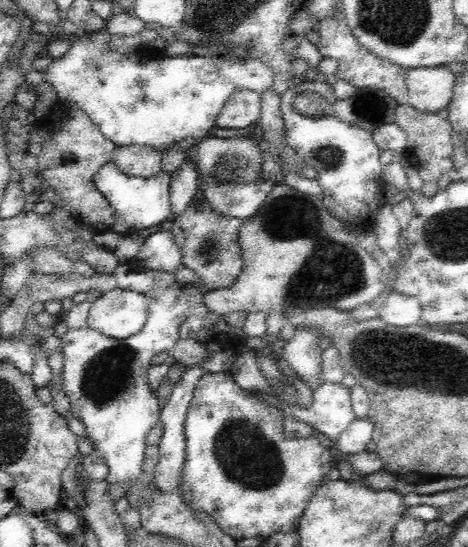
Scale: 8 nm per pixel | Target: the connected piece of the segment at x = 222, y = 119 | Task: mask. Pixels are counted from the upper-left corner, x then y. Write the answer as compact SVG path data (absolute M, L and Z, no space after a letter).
M237 89L225 101L216 125L225 129L257 127L260 114L261 94L250 89Z

